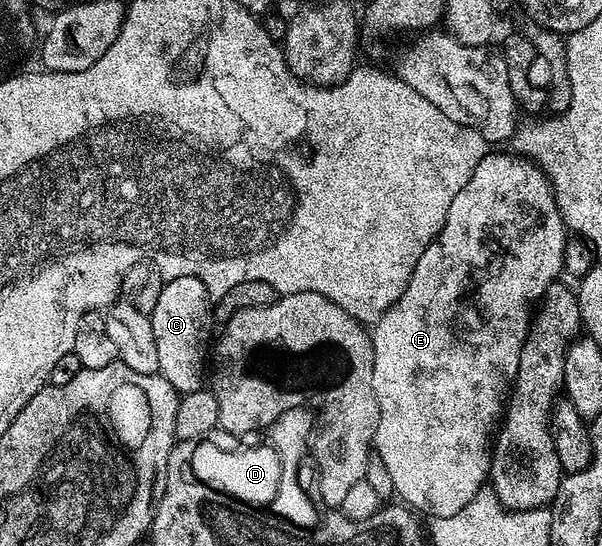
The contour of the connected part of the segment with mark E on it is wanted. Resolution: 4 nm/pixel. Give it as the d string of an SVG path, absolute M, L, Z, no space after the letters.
M489 152L488 156L478 163L478 167L474 167L470 179L464 184L462 191L454 195L446 211L446 223L442 227L440 236L424 248L402 295L370 329L374 355L372 386L380 416L380 422L376 428L374 451L382 459L382 463L386 463L386 471L390 471L390 479L394 479L395 496L417 514L425 513L425 518L428 519L449 517L457 511L462 511L462 507L466 507L466 503L470 503L470 499L474 499L477 491L489 480L490 438L506 408L506 394L518 371L518 359L522 355L528 326L534 316L534 306L559 278L556 276L559 275L560 268L564 265L566 226L558 211L558 203L551 183L548 182L547 175L533 161L513 155L511 152L508 153Z

